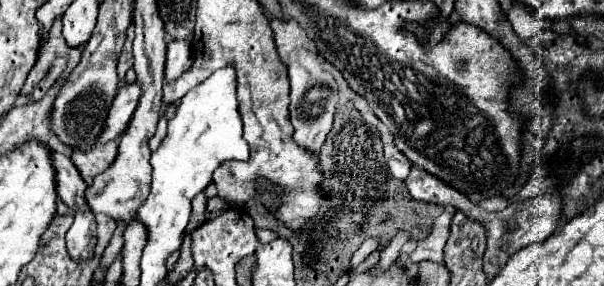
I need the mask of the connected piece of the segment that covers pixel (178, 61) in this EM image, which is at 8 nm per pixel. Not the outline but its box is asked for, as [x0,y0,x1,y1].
[165,41,191,83]

